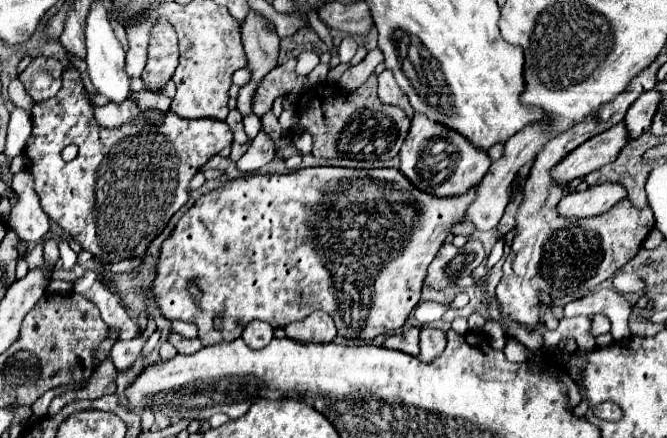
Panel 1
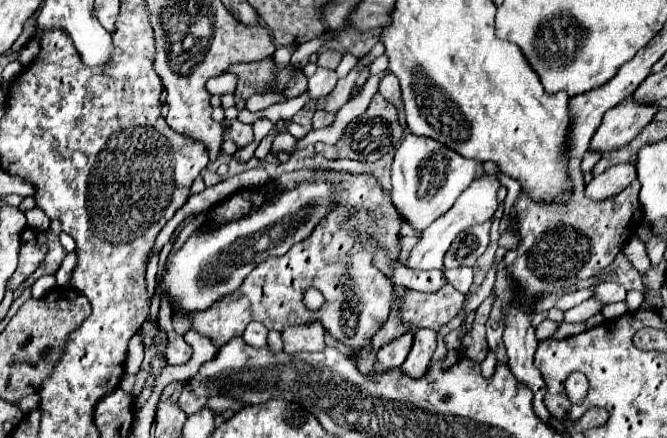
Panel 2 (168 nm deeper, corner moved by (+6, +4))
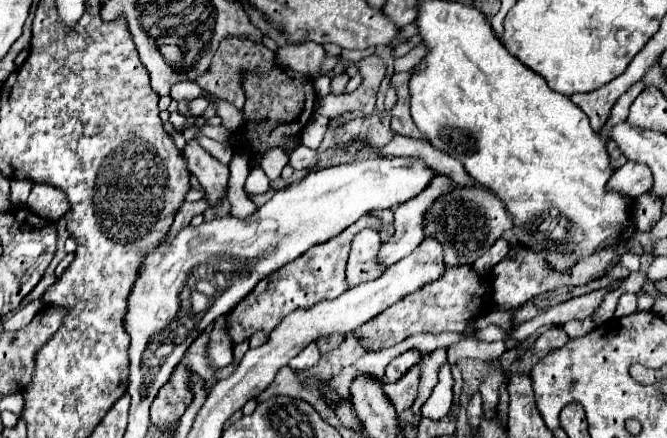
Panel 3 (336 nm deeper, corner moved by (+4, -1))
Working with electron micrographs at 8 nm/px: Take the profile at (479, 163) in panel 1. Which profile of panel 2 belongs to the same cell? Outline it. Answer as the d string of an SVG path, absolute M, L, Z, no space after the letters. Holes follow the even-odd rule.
M408 133L392 163L392 201L404 219L414 229L422 231L454 205L462 191L474 181L478 167L480 161L460 157L436 139Z

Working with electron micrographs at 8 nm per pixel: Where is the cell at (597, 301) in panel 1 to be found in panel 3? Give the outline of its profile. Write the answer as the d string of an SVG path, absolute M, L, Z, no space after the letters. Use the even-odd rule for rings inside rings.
M622 294L620 296L620 302L618 302L618 308L614 312L616 318L622 318L622 316L628 316L628 314L634 314L638 310L638 304L636 304L636 294Z

